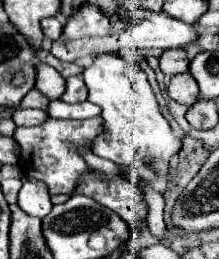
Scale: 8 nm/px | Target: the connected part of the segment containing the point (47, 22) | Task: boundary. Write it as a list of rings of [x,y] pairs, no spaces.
[[[48,17],[42,21],[42,31],[44,31],[44,37],[48,37],[50,41],[56,41],[56,37],[60,37],[62,33],[62,23],[56,17]]]

